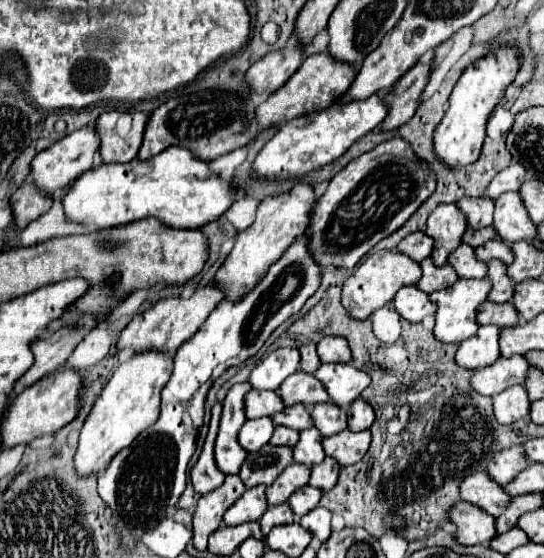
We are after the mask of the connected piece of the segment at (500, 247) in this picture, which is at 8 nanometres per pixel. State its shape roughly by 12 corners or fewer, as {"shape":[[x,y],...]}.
{"shape":[[498,237],[476,249],[482,261],[512,263],[512,249]]}

